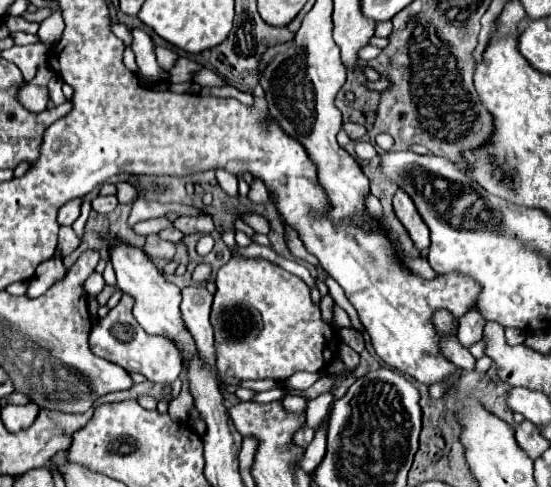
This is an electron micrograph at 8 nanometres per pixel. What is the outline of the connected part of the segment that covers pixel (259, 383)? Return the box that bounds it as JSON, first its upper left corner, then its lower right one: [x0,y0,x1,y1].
[241,380,275,392]

